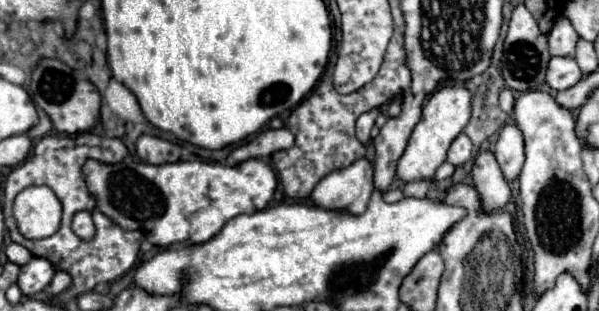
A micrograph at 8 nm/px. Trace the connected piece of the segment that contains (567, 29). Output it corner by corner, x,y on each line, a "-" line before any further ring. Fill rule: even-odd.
559,18
549,32
549,48
551,56
565,56
571,58
575,54
575,42
577,42
577,32
573,30
571,22
567,18

